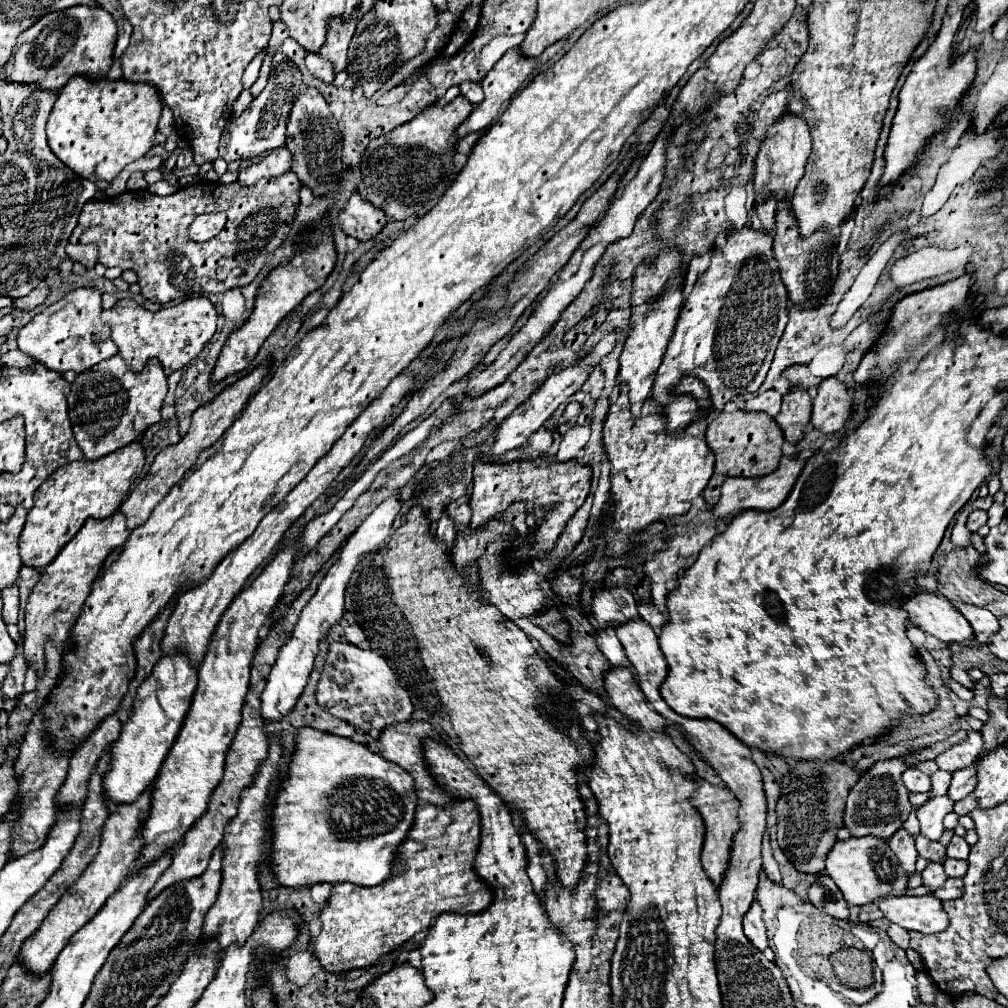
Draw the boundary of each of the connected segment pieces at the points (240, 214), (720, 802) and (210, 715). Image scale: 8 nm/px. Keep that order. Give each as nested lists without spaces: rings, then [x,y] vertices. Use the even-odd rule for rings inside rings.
[[[286,172],[280,178],[262,178],[250,188],[240,184],[208,184],[206,180],[202,180],[202,184],[180,188],[172,196],[156,196],[148,190],[144,193],[139,191],[138,196],[138,192],[125,191],[106,200],[89,200],[82,208],[70,244],[96,244],[100,250],[100,264],[134,270],[138,274],[138,284],[142,288],[144,298],[156,304],[166,304],[170,300],[188,298],[196,294],[220,294],[236,286],[248,286],[258,276],[258,272],[268,260],[266,256],[274,252],[290,232],[290,224],[300,202],[298,192],[300,180],[294,172]],[[206,212],[226,212],[226,226],[218,236],[210,238],[204,244],[198,244],[188,238],[188,226],[198,214]]]
[[[706,780],[698,782],[698,790],[692,798],[692,804],[698,808],[698,812],[704,818],[706,824],[706,838],[704,838],[704,850],[702,850],[702,866],[708,874],[708,878],[714,882],[714,886],[720,886],[724,880],[726,868],[728,868],[728,858],[732,850],[732,838],[736,830],[740,830],[740,820],[738,820],[738,800],[736,796],[726,788],[716,788]]]
[[[444,402],[428,420],[424,420],[418,428],[410,430],[404,434],[394,446],[390,446],[364,474],[360,480],[356,480],[348,492],[336,502],[336,506],[312,522],[302,532],[302,538],[298,544],[292,544],[278,552],[274,560],[268,562],[268,566],[260,572],[260,576],[250,582],[246,590],[238,594],[238,598],[232,602],[232,606],[224,612],[212,642],[208,646],[208,652],[204,656],[204,662],[200,664],[198,670],[198,688],[190,706],[190,712],[184,720],[184,726],[168,752],[156,780],[152,786],[156,786],[152,802],[150,802],[150,816],[146,824],[142,826],[142,838],[144,838],[144,848],[138,856],[138,862],[132,866],[132,874],[140,872],[142,868],[150,866],[154,860],[160,858],[160,854],[168,854],[174,848],[178,848],[186,836],[186,832],[192,828],[192,824],[206,814],[208,810],[208,798],[212,796],[212,790],[220,784],[220,778],[224,776],[224,756],[228,752],[228,746],[232,744],[232,734],[236,734],[236,726],[240,724],[240,710],[244,706],[244,698],[248,692],[248,682],[250,682],[250,662],[254,658],[258,638],[260,638],[260,628],[266,622],[266,618],[272,614],[278,596],[284,588],[284,584],[290,578],[290,570],[294,566],[294,556],[298,550],[310,550],[318,544],[318,540],[332,530],[332,526],[342,518],[346,510],[352,508],[356,498],[370,486],[374,476],[386,468],[390,462],[402,458],[404,454],[412,452],[418,448],[430,434],[434,422],[446,420],[452,416],[456,410],[452,402]]]

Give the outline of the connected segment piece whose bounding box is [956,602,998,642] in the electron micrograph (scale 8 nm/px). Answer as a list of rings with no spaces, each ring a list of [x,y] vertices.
[[[956,604],[956,608],[962,612],[962,616],[970,622],[974,628],[974,636],[978,642],[988,642],[992,634],[998,632],[998,622],[996,616],[984,608],[978,608],[974,604]]]

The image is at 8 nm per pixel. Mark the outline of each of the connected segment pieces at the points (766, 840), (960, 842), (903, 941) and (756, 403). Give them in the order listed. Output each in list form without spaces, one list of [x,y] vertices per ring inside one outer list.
[[[767,828],[764,833],[761,854],[763,861],[762,867],[765,873],[768,874],[772,881],[782,883],[782,876],[779,868],[777,867],[778,864],[773,857],[772,848],[770,845],[770,828]]]
[[[954,836],[950,846],[948,846],[948,856],[956,858],[956,860],[966,860],[970,854],[970,846],[962,836]]]
[[[890,924],[890,928],[888,928],[886,932],[888,932],[890,940],[892,940],[896,946],[900,946],[902,950],[908,950],[908,930],[900,928],[898,924]]]
[[[766,390],[766,392],[750,398],[746,402],[746,410],[760,410],[774,418],[780,412],[780,404],[782,404],[782,394],[778,390]]]

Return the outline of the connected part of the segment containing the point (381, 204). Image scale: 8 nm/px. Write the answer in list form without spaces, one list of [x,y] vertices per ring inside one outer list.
[[[458,96],[444,106],[428,106],[414,120],[372,140],[362,158],[362,180],[368,202],[384,210],[390,220],[406,220],[436,204],[454,172],[456,128],[472,110],[474,106],[464,96]]]

